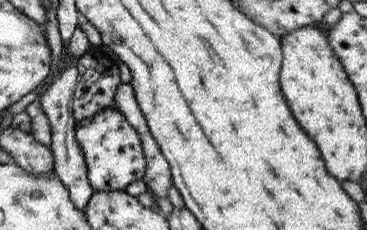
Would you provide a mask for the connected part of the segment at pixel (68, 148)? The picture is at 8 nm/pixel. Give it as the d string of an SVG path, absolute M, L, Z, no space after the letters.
M65 56L64 68L53 77L51 83L45 88L45 92L38 96L38 101L50 127L50 144L48 149L52 154L53 171L59 178L59 181L67 188L69 199L73 202L73 205L78 210L83 211L93 189L87 179L83 153L81 153L80 145L76 142L74 136L76 123L72 116L71 99L77 77L75 65L73 60L69 60L69 56Z

